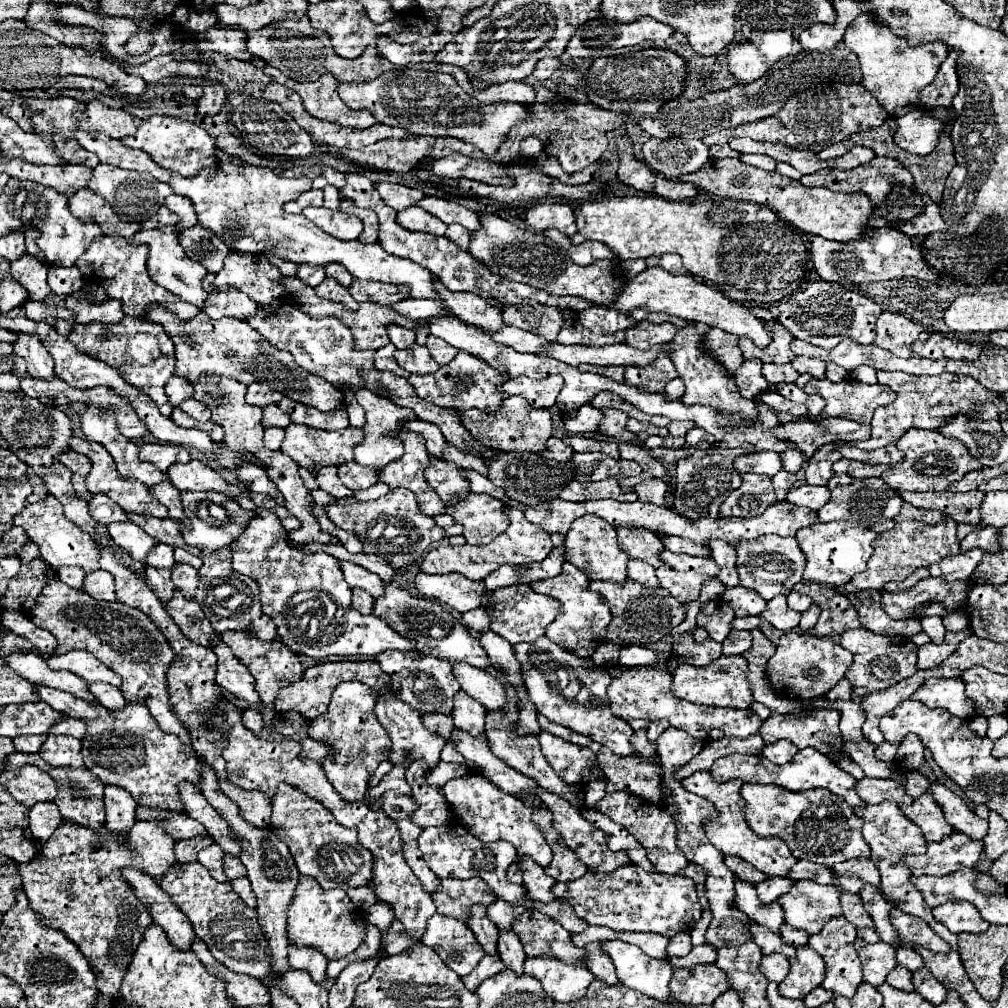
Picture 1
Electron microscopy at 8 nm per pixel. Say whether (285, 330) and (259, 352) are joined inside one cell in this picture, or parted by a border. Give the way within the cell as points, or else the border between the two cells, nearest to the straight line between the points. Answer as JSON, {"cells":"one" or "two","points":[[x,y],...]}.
{"cells":"two","points":[[246,320],[261,335],[264,342],[269,343],[275,349],[288,352],[290,356],[293,356],[295,363],[303,368]]}

